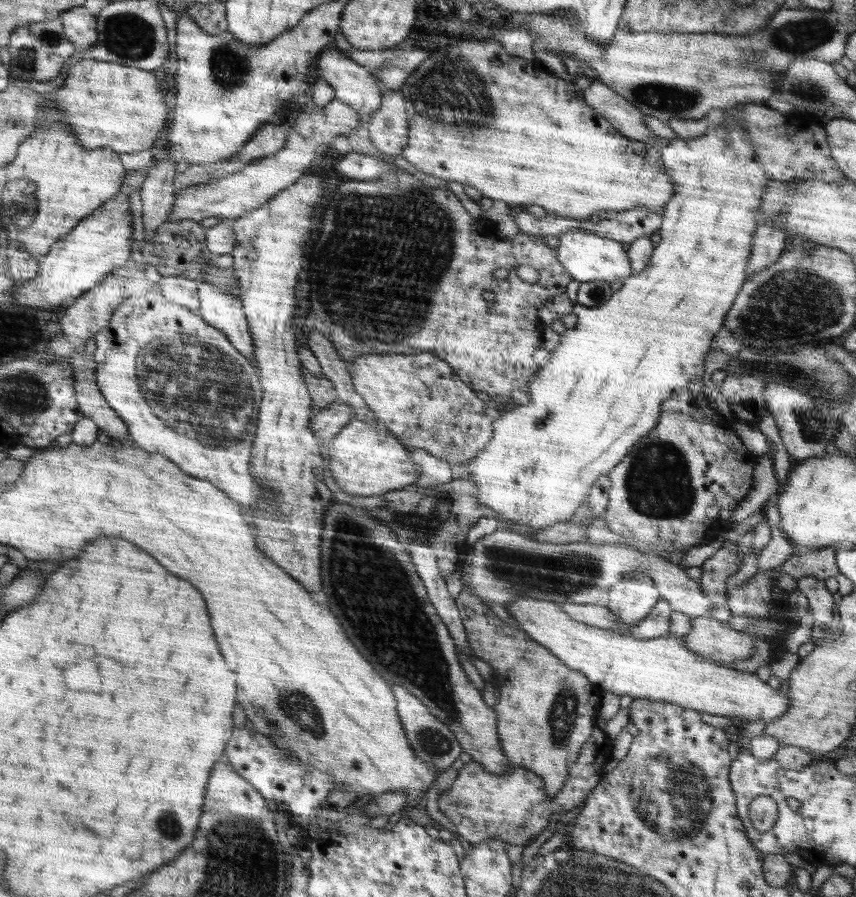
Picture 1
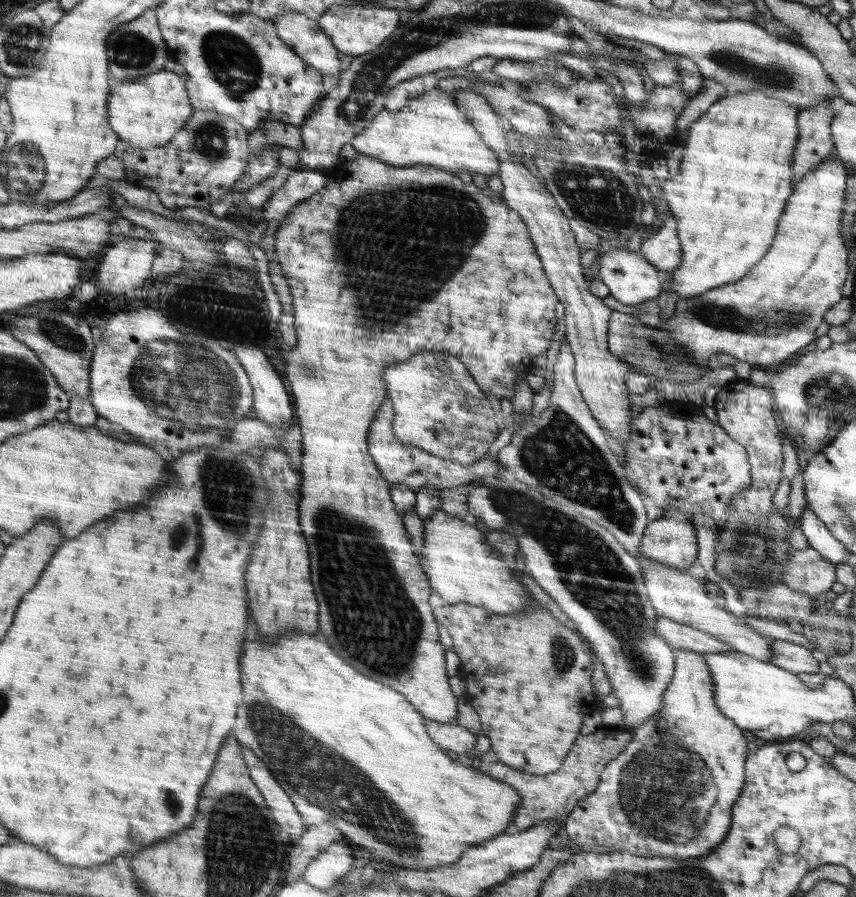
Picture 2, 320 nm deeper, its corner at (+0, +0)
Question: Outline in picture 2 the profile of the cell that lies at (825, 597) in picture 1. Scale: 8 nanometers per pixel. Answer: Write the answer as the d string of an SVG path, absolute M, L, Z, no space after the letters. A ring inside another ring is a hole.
M814 548L792 549L784 564L781 583L816 598L836 583L836 565L825 560Z

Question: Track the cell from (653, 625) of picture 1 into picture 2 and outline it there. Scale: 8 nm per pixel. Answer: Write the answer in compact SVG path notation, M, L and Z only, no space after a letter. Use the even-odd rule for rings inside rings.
M660 616L658 619L655 633L660 635L674 650L692 649L694 652L705 654L734 651L722 639L686 624L675 622L670 618L665 618L665 616Z

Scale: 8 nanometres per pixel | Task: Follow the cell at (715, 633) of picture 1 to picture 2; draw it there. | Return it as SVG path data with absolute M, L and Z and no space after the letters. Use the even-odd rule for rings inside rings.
M772 639L771 651L772 664L800 675L801 672L818 673L820 662L814 658L811 651L799 644L786 642L780 639Z

